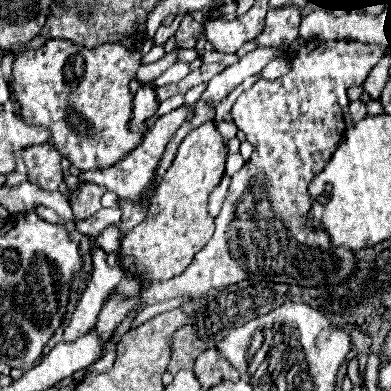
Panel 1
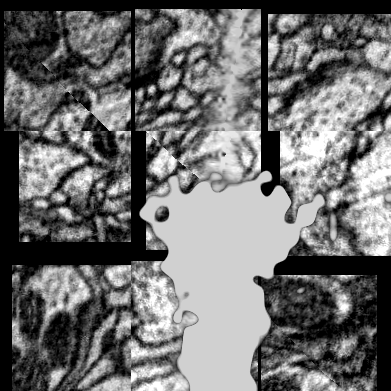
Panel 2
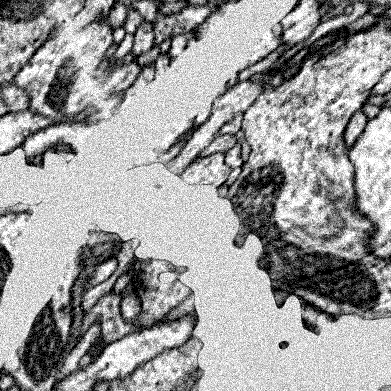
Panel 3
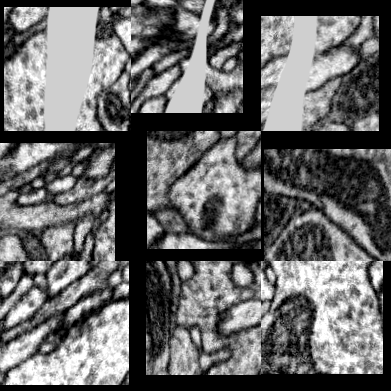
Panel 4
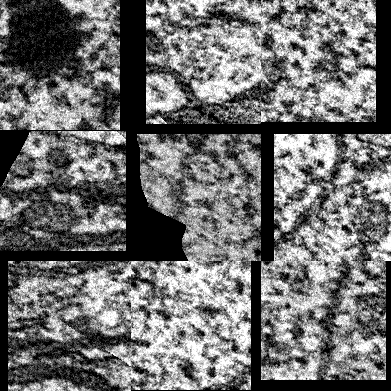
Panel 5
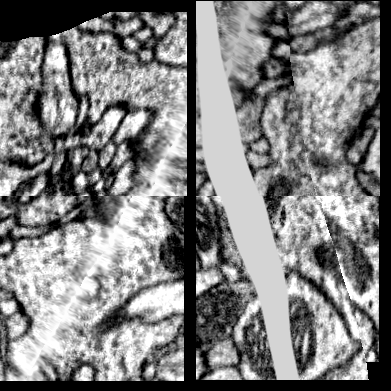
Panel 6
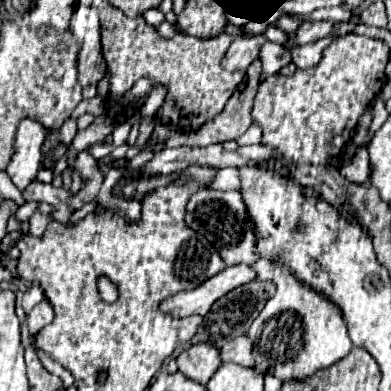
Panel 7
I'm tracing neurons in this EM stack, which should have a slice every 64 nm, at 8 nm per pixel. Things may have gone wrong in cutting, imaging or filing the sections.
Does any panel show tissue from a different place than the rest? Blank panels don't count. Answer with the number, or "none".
5

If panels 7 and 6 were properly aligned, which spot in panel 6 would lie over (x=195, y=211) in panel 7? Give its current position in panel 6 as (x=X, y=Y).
(x=172, y=208)

